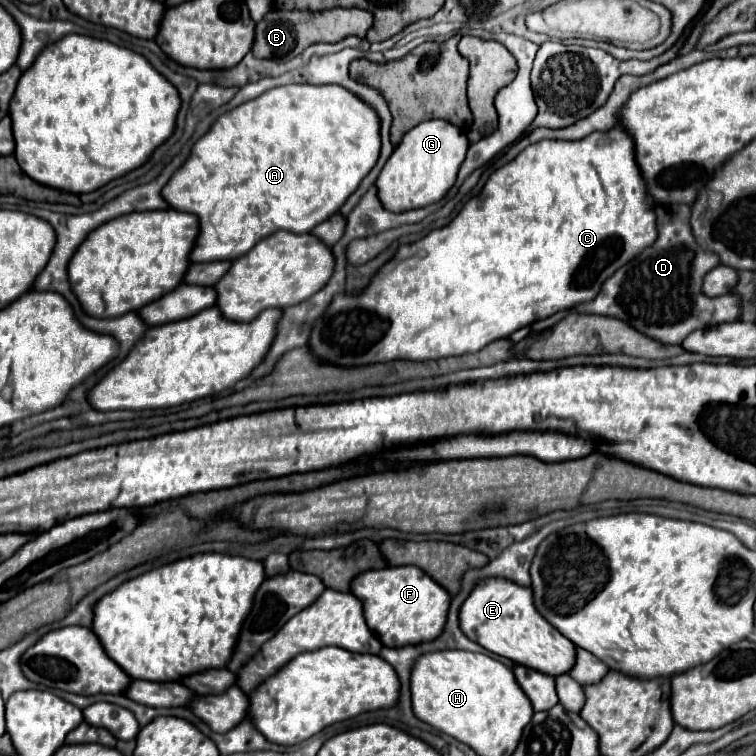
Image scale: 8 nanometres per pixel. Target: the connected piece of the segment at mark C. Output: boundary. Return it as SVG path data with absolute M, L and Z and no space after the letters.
M615 125L609 131L595 131L579 141L559 141L559 139L543 139L533 145L529 145L525 151L521 151L511 163L499 167L491 173L487 179L483 191L465 203L465 207L459 211L459 215L445 225L443 229L431 231L427 237L419 239L417 243L399 247L397 255L373 277L371 285L361 295L337 295L333 303L329 305L329 311L315 323L309 347L319 355L321 361L333 363L333 365L355 365L355 363L379 363L387 359L415 359L415 361L427 361L427 359L439 359L449 355L463 355L463 353L475 353L483 349L487 343L509 337L513 331L527 327L539 319L545 319L557 311L571 309L579 303L587 303L595 299L599 293L599 287L609 279L619 267L635 259L641 251L651 247L657 237L655 227L655 199L647 191L647 181L635 161L635 141L631 135Z

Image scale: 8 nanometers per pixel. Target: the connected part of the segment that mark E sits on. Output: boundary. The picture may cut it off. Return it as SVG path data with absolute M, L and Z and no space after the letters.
M503 577L481 579L459 609L461 631L487 651L527 665L547 675L561 675L575 663L575 645L547 623L533 605L529 587L521 587Z

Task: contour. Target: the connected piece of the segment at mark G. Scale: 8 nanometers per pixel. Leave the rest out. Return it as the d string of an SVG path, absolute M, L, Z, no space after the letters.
M443 119L419 123L397 145L397 149L393 151L393 155L389 157L377 179L381 203L385 207L391 207L391 211L409 211L441 201L445 193L455 185L467 149L469 149L467 135L457 127L453 127L451 123Z

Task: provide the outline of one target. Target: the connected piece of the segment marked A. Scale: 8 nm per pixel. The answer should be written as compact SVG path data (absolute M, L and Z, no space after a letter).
M283 85L221 115L195 143L185 165L165 185L163 197L173 209L199 215L201 235L191 261L233 261L261 241L259 233L263 233L263 227L265 233L309 233L323 219L337 213L373 169L379 151L379 113L355 93L339 85Z

